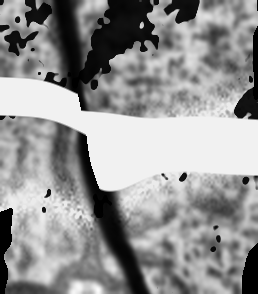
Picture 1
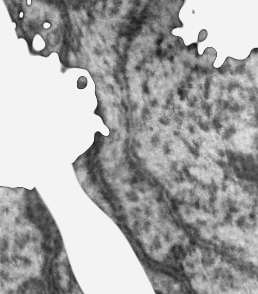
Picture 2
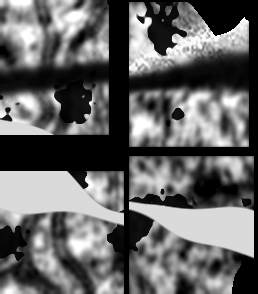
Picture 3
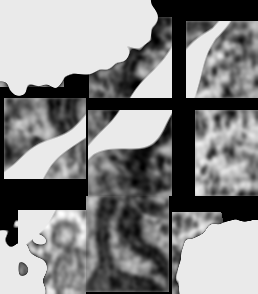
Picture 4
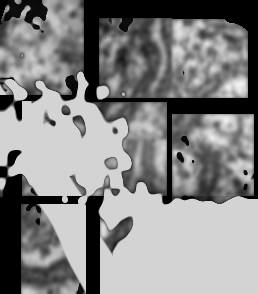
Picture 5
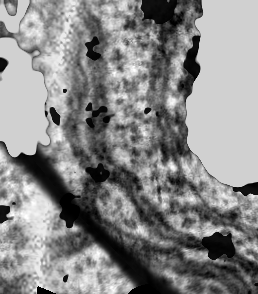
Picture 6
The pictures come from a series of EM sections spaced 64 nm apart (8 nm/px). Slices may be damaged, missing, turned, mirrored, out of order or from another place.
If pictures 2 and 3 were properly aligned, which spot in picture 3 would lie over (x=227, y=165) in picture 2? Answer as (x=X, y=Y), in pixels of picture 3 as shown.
(x=188, y=179)

